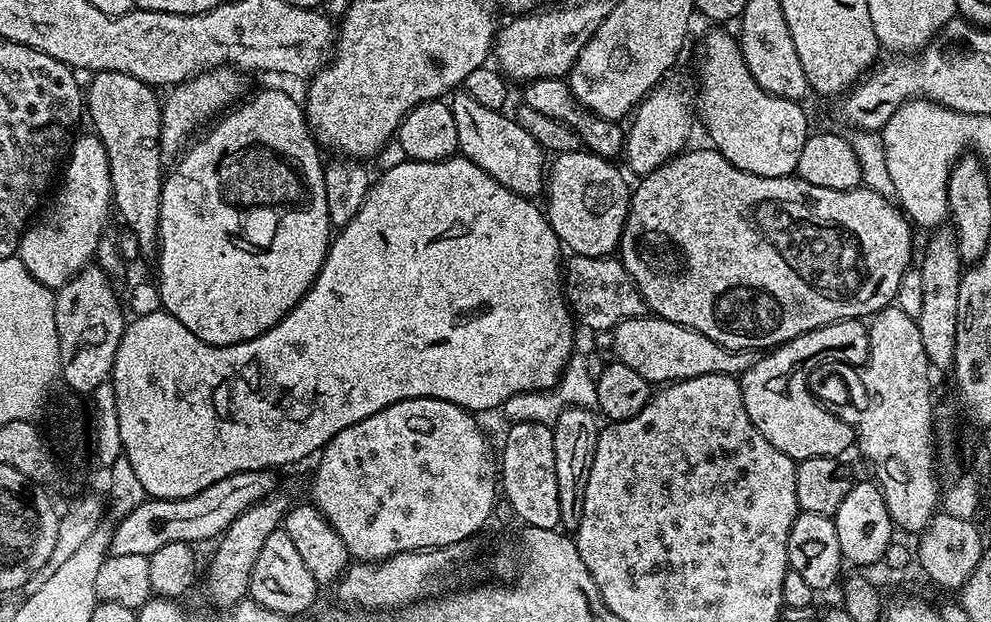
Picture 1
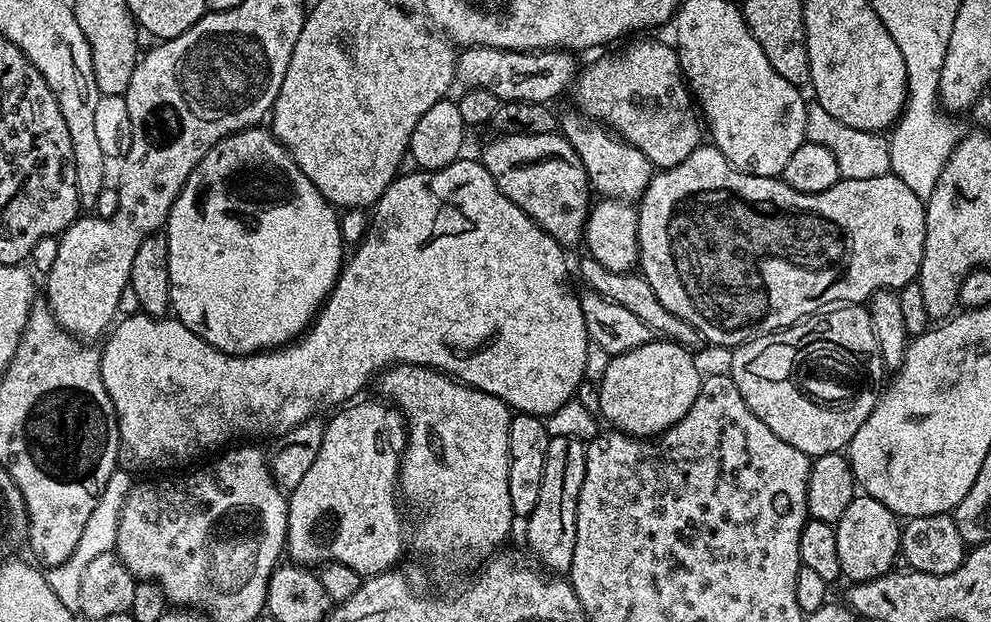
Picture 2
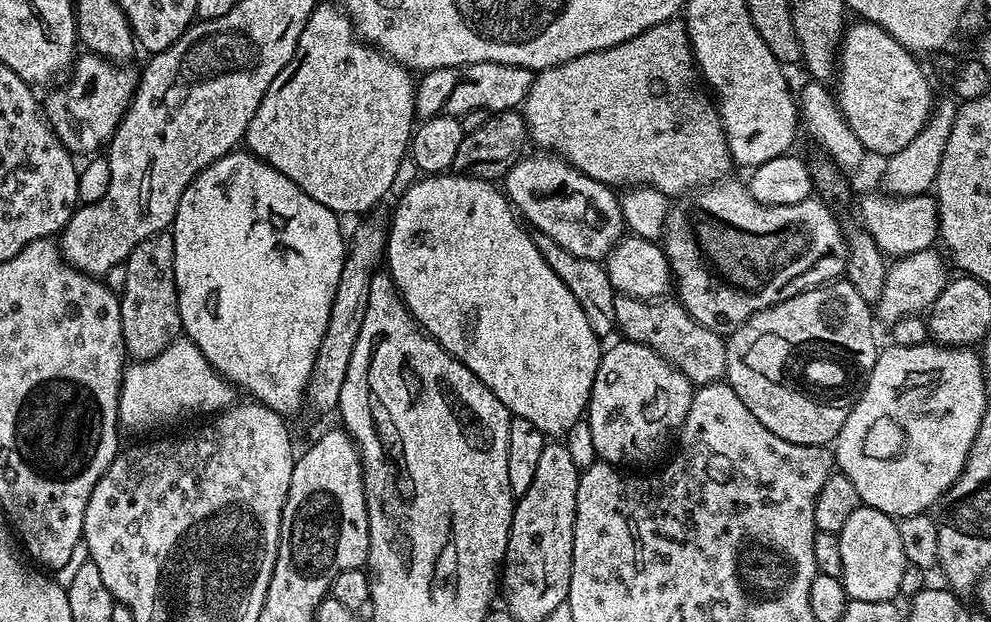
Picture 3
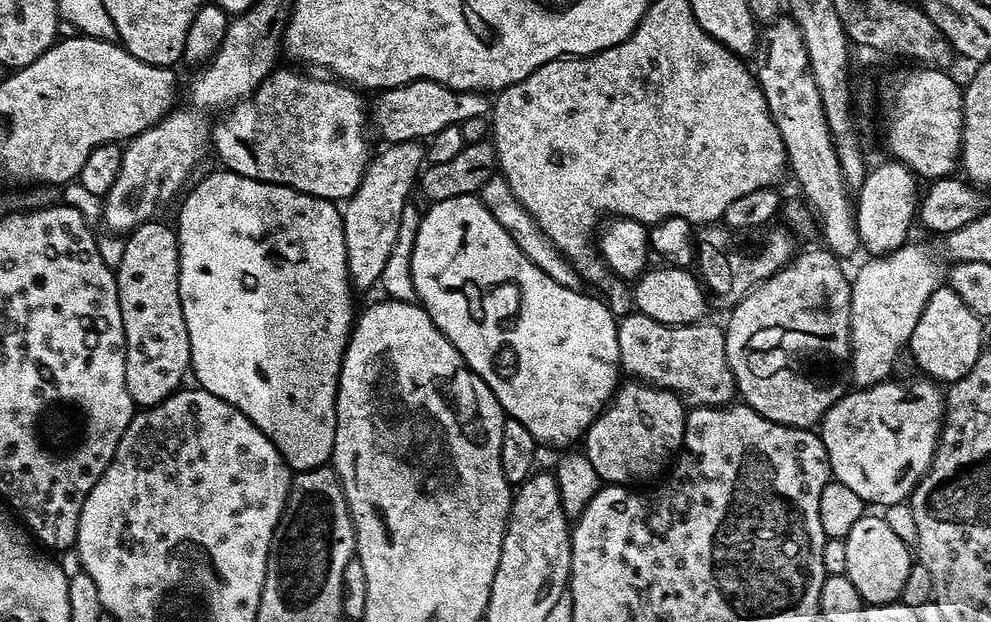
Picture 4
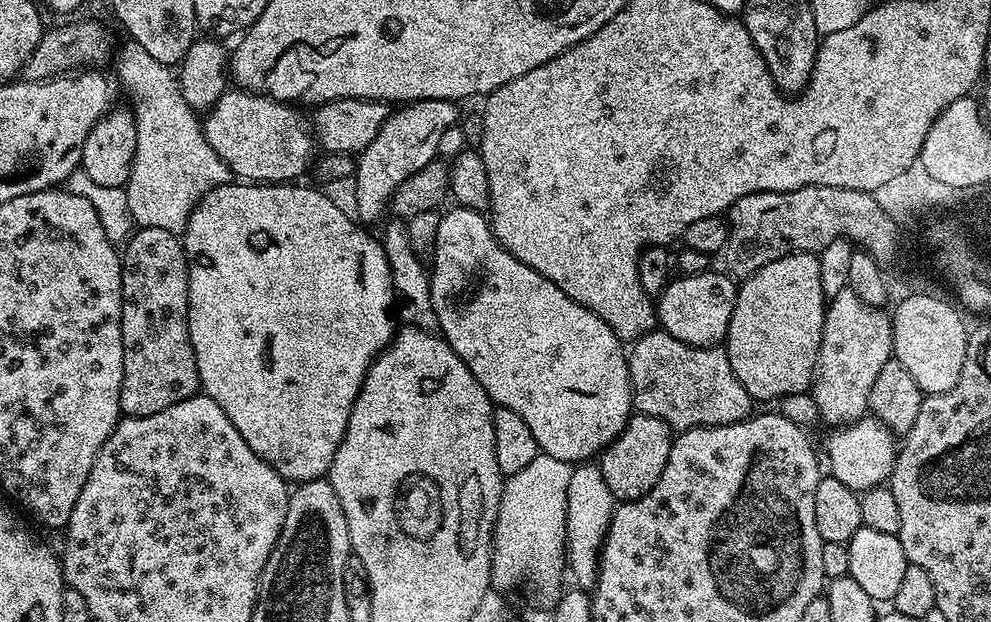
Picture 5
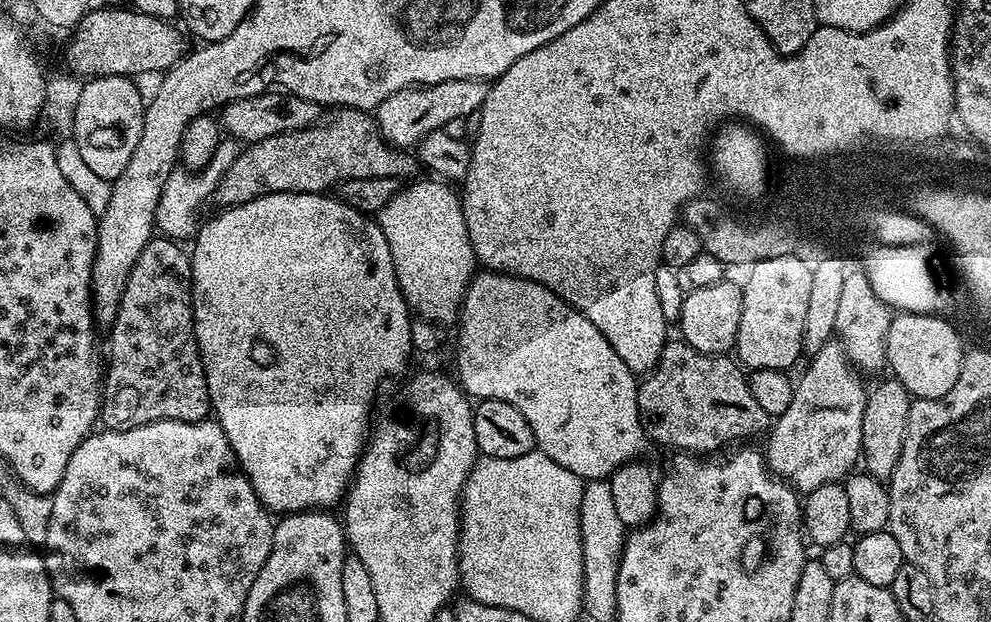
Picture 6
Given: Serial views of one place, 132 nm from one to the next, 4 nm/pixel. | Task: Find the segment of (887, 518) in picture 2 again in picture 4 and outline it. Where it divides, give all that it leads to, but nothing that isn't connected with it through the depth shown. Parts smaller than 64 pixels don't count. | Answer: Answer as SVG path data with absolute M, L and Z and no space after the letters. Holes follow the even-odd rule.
M866 514L862 518L858 518L858 522L854 522L853 528L850 529L850 534L844 537L844 541L846 542L846 570L844 575L850 578L850 582L854 582L854 590L858 590L865 605L891 604L899 601L902 585L906 582L906 574L910 574L914 556L909 545L904 544L902 538L898 538L898 534L894 534L894 530L890 530L890 526L886 526L883 515Z

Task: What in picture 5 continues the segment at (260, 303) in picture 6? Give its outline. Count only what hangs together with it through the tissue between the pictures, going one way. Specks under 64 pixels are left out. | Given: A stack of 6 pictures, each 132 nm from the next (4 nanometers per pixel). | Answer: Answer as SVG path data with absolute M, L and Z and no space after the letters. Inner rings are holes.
M229 182L210 190L194 206L182 234L184 252L188 256L188 333L196 355L203 395L210 397L234 422L238 434L246 438L246 446L254 450L286 482L303 482L327 477L328 467L344 437L350 410L358 398L364 376L373 360L394 335L394 299L390 266L381 241L372 237L367 227L349 217L328 196L316 188L299 188L296 182L266 184L263 182Z

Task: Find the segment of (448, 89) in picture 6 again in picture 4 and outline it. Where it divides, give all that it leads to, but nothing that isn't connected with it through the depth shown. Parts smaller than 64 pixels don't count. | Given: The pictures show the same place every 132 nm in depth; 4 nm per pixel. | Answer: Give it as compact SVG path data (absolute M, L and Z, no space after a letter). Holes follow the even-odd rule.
M417 141L392 144L382 150L369 161L358 190L345 201L341 213L349 280L359 291L379 283L398 235L404 204L411 197L412 188L415 189L426 160L425 147Z

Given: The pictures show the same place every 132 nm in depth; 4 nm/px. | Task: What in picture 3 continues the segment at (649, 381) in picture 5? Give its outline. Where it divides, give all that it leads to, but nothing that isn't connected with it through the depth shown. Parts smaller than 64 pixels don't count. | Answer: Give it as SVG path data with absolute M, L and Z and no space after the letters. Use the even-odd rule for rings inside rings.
M619 294L614 298L614 314L619 335L654 349L662 358L666 358L694 386L715 384L725 379L726 350L725 337L698 323L675 299L639 300Z

